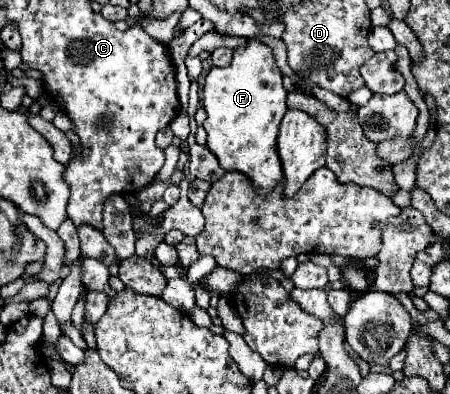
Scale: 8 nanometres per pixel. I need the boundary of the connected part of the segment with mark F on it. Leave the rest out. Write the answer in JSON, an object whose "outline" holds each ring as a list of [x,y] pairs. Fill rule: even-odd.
{"outline":[[[248,38],[246,46],[234,50],[232,64],[226,68],[212,68],[206,76],[204,90],[202,90],[202,106],[206,110],[204,130],[206,130],[206,148],[218,158],[220,166],[226,172],[242,172],[252,182],[254,190],[260,194],[272,192],[272,188],[284,178],[284,172],[280,172],[280,160],[276,152],[276,136],[282,116],[286,114],[286,90],[282,86],[282,74],[276,66],[276,58],[272,54],[272,48],[264,44],[258,38]]]}

